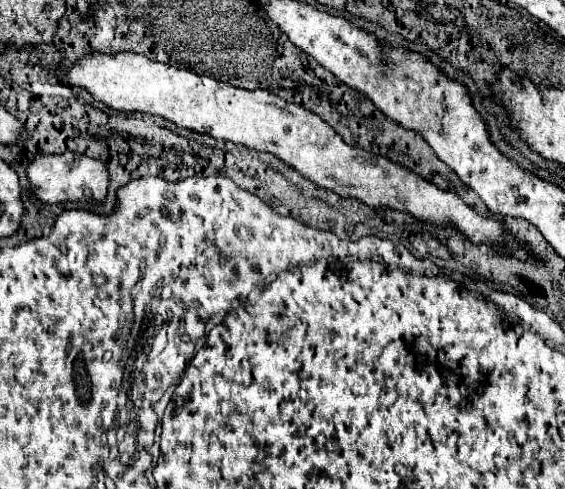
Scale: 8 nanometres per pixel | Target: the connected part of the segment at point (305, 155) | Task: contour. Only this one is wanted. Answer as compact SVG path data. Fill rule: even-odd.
M92 51L92 53L84 55L84 57L80 57L74 63L74 67L68 67L68 69L58 67L52 73L58 75L64 83L88 91L94 99L102 101L110 109L116 109L116 111L140 111L140 113L158 115L158 117L164 117L164 119L172 121L178 127L184 127L184 129L206 133L206 135L212 135L216 139L226 139L226 141L232 141L232 143L242 143L242 145L246 145L250 149L268 151L268 153L276 155L278 159L282 159L284 163L292 165L296 171L300 171L304 177L308 177L310 181L314 181L322 189L336 191L338 195L346 195L346 197L356 197L356 199L364 201L370 207L382 207L384 205L384 207L392 207L392 209L398 209L398 211L406 211L406 213L416 215L418 219L432 221L436 225L442 225L442 223L448 221L448 223L456 225L460 231L464 231L468 235L468 239L474 241L474 243L508 245L508 251L514 257L528 259L528 253L520 245L512 243L514 239L504 231L504 225L500 221L474 213L456 195L438 189L436 185L432 185L432 183L424 181L422 177L418 177L408 167L398 165L398 163L390 161L388 157L380 157L380 155L368 153L368 151L364 151L360 147L346 145L342 141L342 137L328 123L324 123L316 113L306 111L304 107L300 107L296 103L286 103L284 99L280 99L278 95L274 95L274 93L270 93L266 89L248 91L248 89L232 87L228 83L210 79L206 75L196 75L192 71L182 71L182 69L176 69L176 67L166 65L166 63L150 61L148 57L138 55L138 53L130 53L130 51L118 51L114 55L112 53L106 55L106 53L100 53L100 51Z

